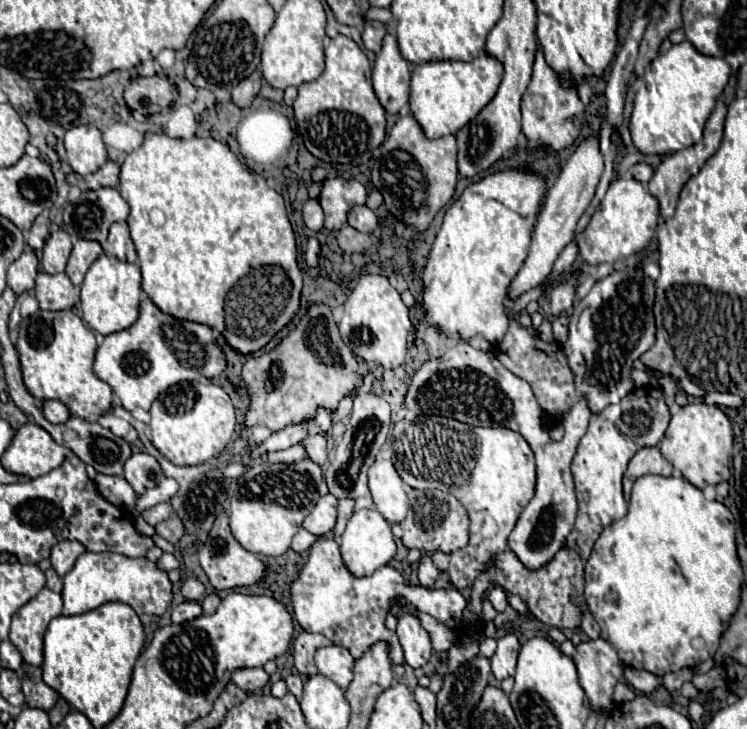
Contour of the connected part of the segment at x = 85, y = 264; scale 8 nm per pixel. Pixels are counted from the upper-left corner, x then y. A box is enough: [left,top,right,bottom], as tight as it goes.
[65,239,103,289]

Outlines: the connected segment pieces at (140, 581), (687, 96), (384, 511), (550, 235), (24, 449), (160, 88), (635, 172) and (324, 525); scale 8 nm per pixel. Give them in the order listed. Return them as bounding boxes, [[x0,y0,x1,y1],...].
[[63,551,173,615],[629,41,731,155],[369,459,409,523],[507,137,603,301],[1,423,69,479],[125,75,175,115],[631,163,653,183],[303,493,337,537]]

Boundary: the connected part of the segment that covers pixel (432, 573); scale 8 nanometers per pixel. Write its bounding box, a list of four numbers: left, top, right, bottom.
[419,557,439,587]

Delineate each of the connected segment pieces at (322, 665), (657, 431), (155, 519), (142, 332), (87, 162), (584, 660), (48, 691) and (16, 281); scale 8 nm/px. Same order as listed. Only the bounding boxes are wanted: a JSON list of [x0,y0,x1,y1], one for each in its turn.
[[315,645,353,689],[567,385,671,561],[141,503,173,525],[93,295,227,411],[65,125,107,175],[577,639,625,713],[17,663,57,711],[7,251,39,295]]

